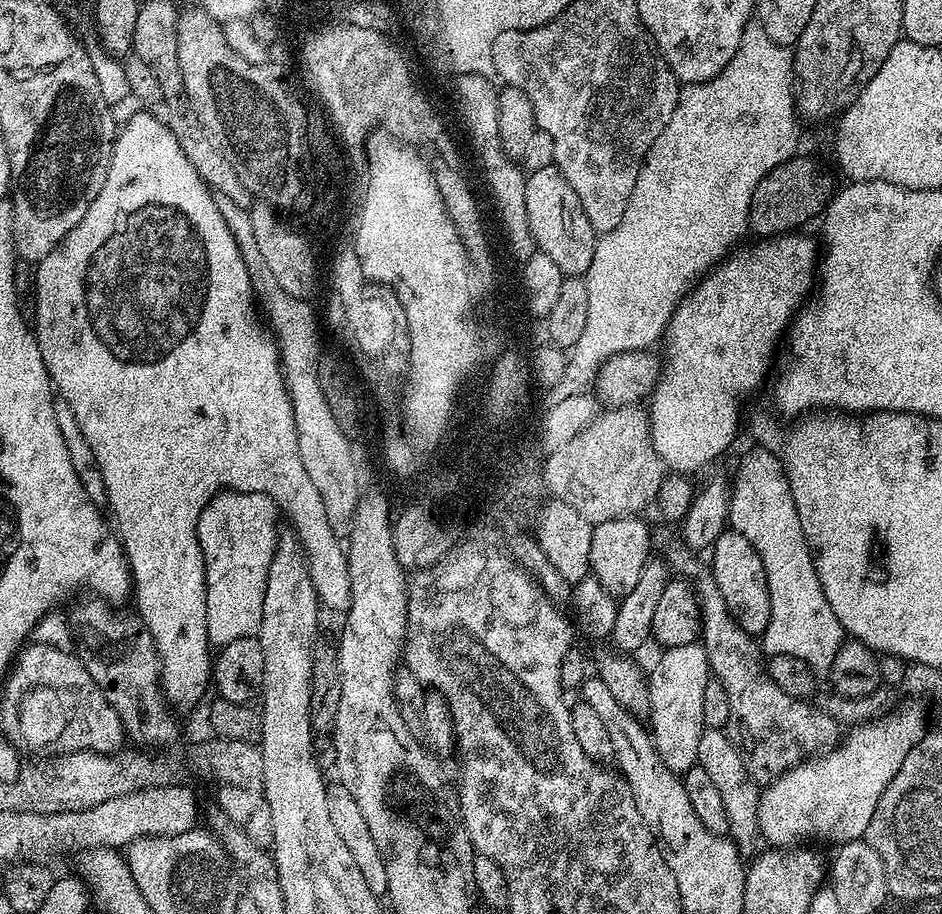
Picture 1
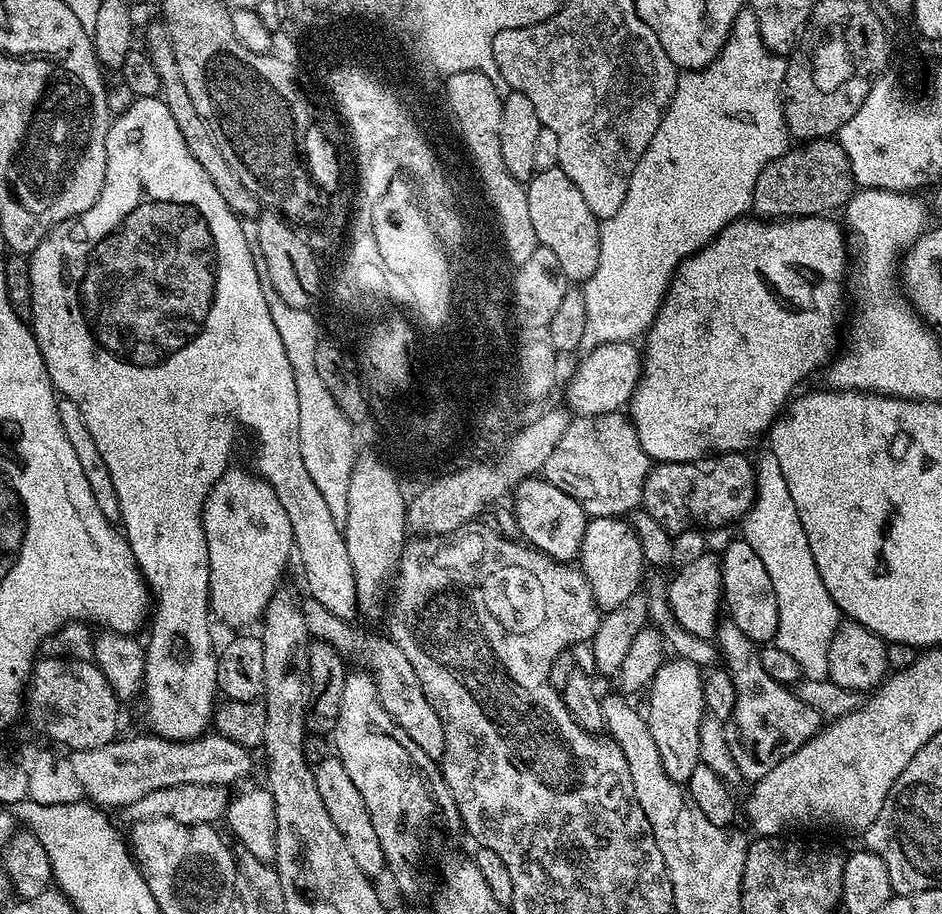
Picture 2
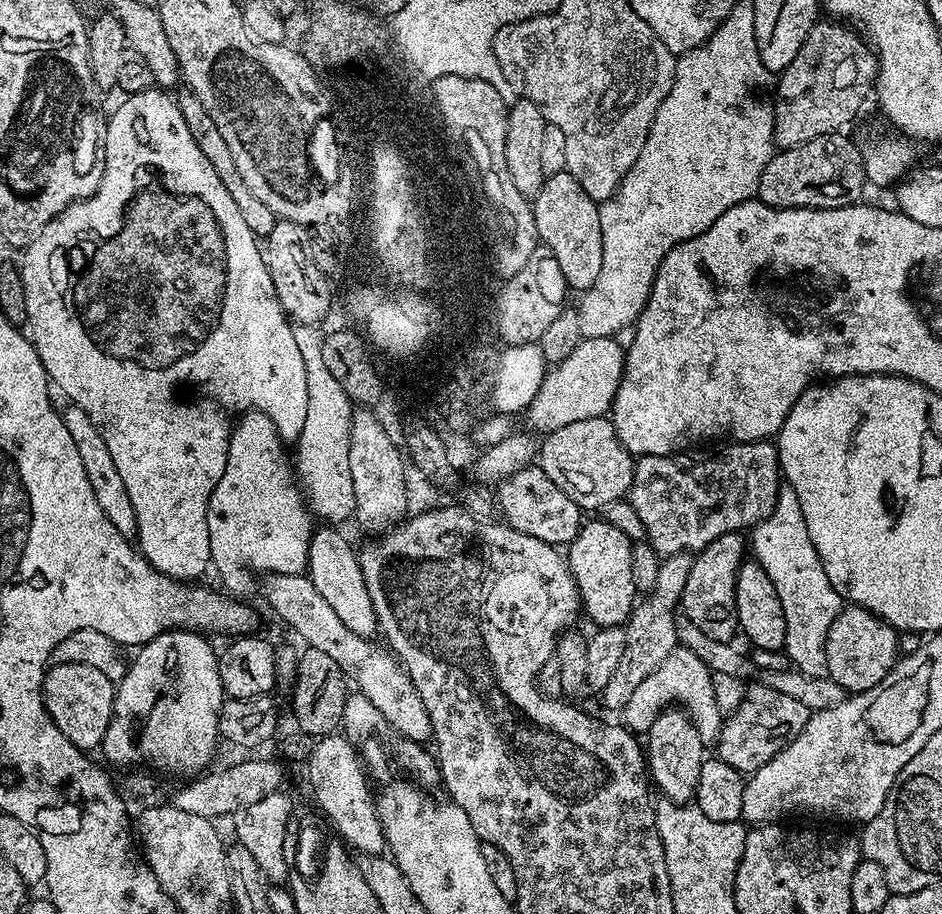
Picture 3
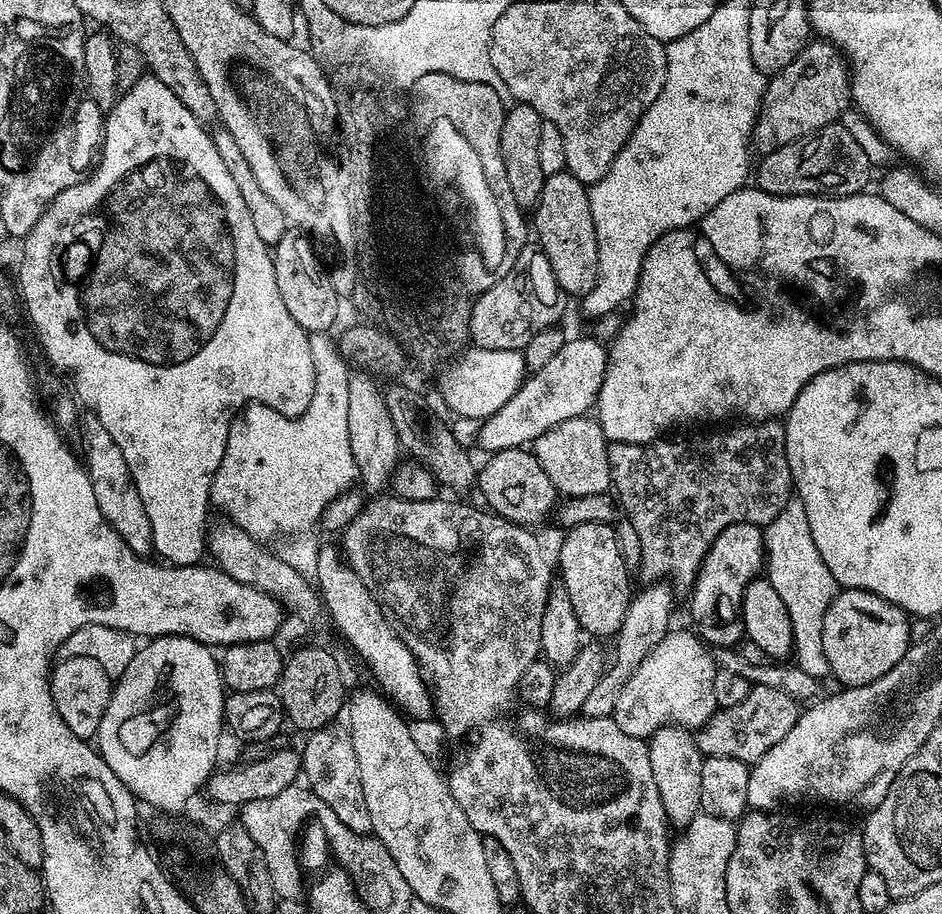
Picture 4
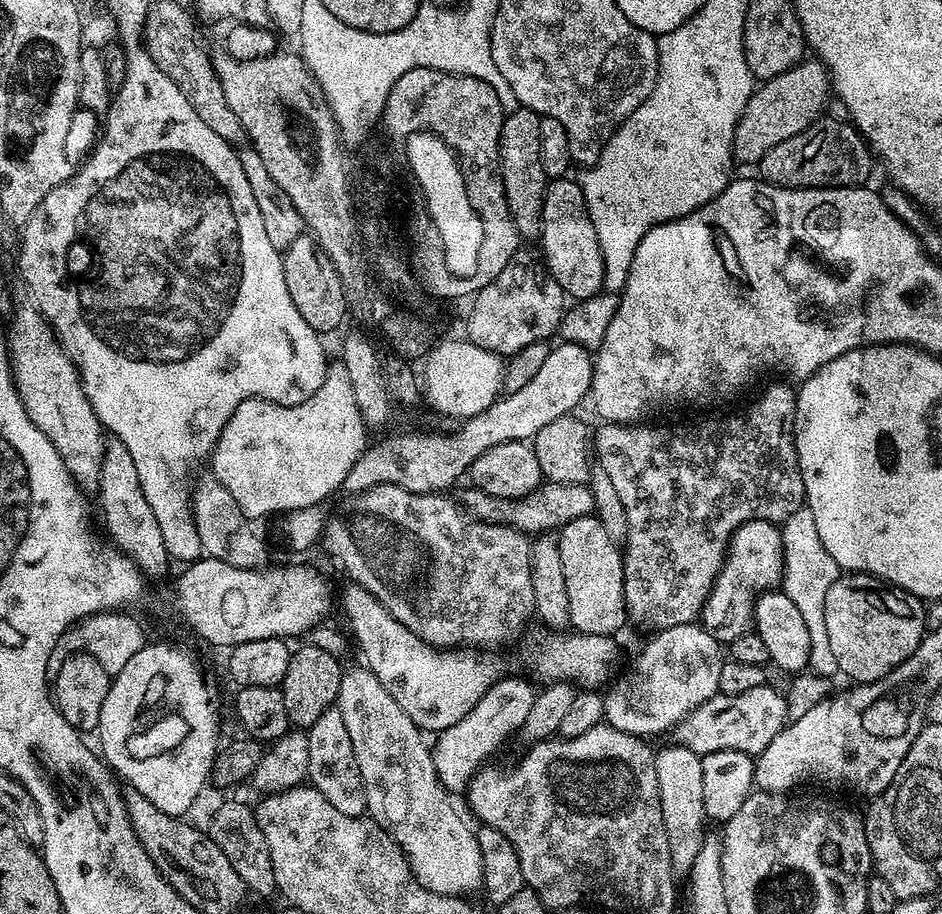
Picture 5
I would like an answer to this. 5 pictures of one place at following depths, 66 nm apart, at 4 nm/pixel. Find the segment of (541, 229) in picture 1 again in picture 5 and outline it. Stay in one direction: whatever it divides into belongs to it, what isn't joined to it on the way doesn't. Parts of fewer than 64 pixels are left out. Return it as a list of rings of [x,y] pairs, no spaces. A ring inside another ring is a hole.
[[[556,178],[549,183],[544,191],[544,205],[542,206],[542,222],[538,243],[544,247],[543,263],[549,276],[558,282],[565,297],[579,302],[590,299],[604,292],[604,267],[602,266],[602,250],[598,242],[598,234],[594,230],[594,222],[590,222],[588,211],[584,209],[584,195],[579,183],[572,178]]]

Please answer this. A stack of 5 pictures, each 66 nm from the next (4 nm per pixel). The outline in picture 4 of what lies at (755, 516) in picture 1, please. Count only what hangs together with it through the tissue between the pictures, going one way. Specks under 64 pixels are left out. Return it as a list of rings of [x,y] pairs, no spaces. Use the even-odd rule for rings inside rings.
[[[790,499],[784,509],[763,529],[766,578],[778,590],[778,595],[790,614],[790,626],[794,626],[792,653],[794,663],[806,674],[819,678],[832,676],[830,662],[826,662],[826,650],[822,650],[822,622],[826,622],[826,610],[836,597],[838,585],[830,566],[822,562],[818,546],[810,535],[810,521],[806,519],[806,506],[798,499]]]

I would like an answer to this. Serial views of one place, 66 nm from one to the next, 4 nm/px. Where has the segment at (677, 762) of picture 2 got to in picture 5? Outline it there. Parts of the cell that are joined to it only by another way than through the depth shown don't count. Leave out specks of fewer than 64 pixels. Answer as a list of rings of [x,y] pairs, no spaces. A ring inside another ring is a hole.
[[[669,744],[669,748],[664,748],[661,752],[659,749],[655,753],[662,822],[666,826],[672,871],[676,874],[686,874],[694,866],[694,858],[698,858],[698,850],[702,850],[706,839],[704,824],[706,825],[708,815],[702,802],[702,757],[681,744]]]

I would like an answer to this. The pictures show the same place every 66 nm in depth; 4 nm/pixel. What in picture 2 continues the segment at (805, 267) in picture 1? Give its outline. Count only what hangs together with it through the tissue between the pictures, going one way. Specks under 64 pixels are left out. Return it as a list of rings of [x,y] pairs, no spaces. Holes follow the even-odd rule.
[[[827,215],[776,218],[771,222],[765,222],[760,218],[733,220],[707,246],[699,248],[695,254],[685,258],[676,267],[676,272],[668,284],[668,293],[665,294],[664,301],[660,304],[654,322],[643,337],[643,372],[626,405],[627,415],[638,434],[638,442],[642,442],[642,450],[646,450],[649,461],[662,464],[690,462],[691,460],[703,460],[706,456],[722,452],[748,450],[748,447],[760,435],[761,439],[771,429],[777,416],[785,411],[786,405],[797,391],[795,388],[815,368],[822,367],[823,369],[833,359],[837,351],[836,315],[840,312],[840,279],[844,276],[844,259],[848,256],[847,250],[844,249],[845,229],[839,223],[837,224]]]

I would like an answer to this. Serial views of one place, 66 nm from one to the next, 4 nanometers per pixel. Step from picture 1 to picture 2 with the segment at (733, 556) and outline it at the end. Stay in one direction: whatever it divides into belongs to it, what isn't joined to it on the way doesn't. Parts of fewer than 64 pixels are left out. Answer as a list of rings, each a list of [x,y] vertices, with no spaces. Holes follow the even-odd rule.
[[[743,538],[732,540],[724,548],[720,565],[720,583],[722,585],[722,604],[726,609],[727,619],[742,630],[744,640],[757,646],[768,646],[778,634],[778,598],[774,598],[774,582],[762,563],[762,558],[754,554]]]

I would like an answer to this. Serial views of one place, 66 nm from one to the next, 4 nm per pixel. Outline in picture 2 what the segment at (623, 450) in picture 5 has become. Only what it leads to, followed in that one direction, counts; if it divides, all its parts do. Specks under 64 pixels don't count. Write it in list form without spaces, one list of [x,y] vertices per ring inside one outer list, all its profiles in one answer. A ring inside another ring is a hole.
[[[722,452],[690,462],[656,462],[648,469],[644,483],[643,511],[650,514],[669,534],[704,524],[739,521],[756,497],[756,470],[744,452]]]

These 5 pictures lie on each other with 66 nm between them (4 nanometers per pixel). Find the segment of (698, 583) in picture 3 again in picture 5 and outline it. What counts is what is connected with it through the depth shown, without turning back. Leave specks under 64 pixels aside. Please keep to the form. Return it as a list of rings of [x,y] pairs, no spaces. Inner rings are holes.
[[[751,520],[740,526],[732,535],[722,570],[700,612],[704,629],[721,646],[728,645],[734,638],[742,638],[742,634],[753,627],[756,599],[762,593],[775,589],[781,583],[783,574],[784,551],[780,528],[770,520]]]

